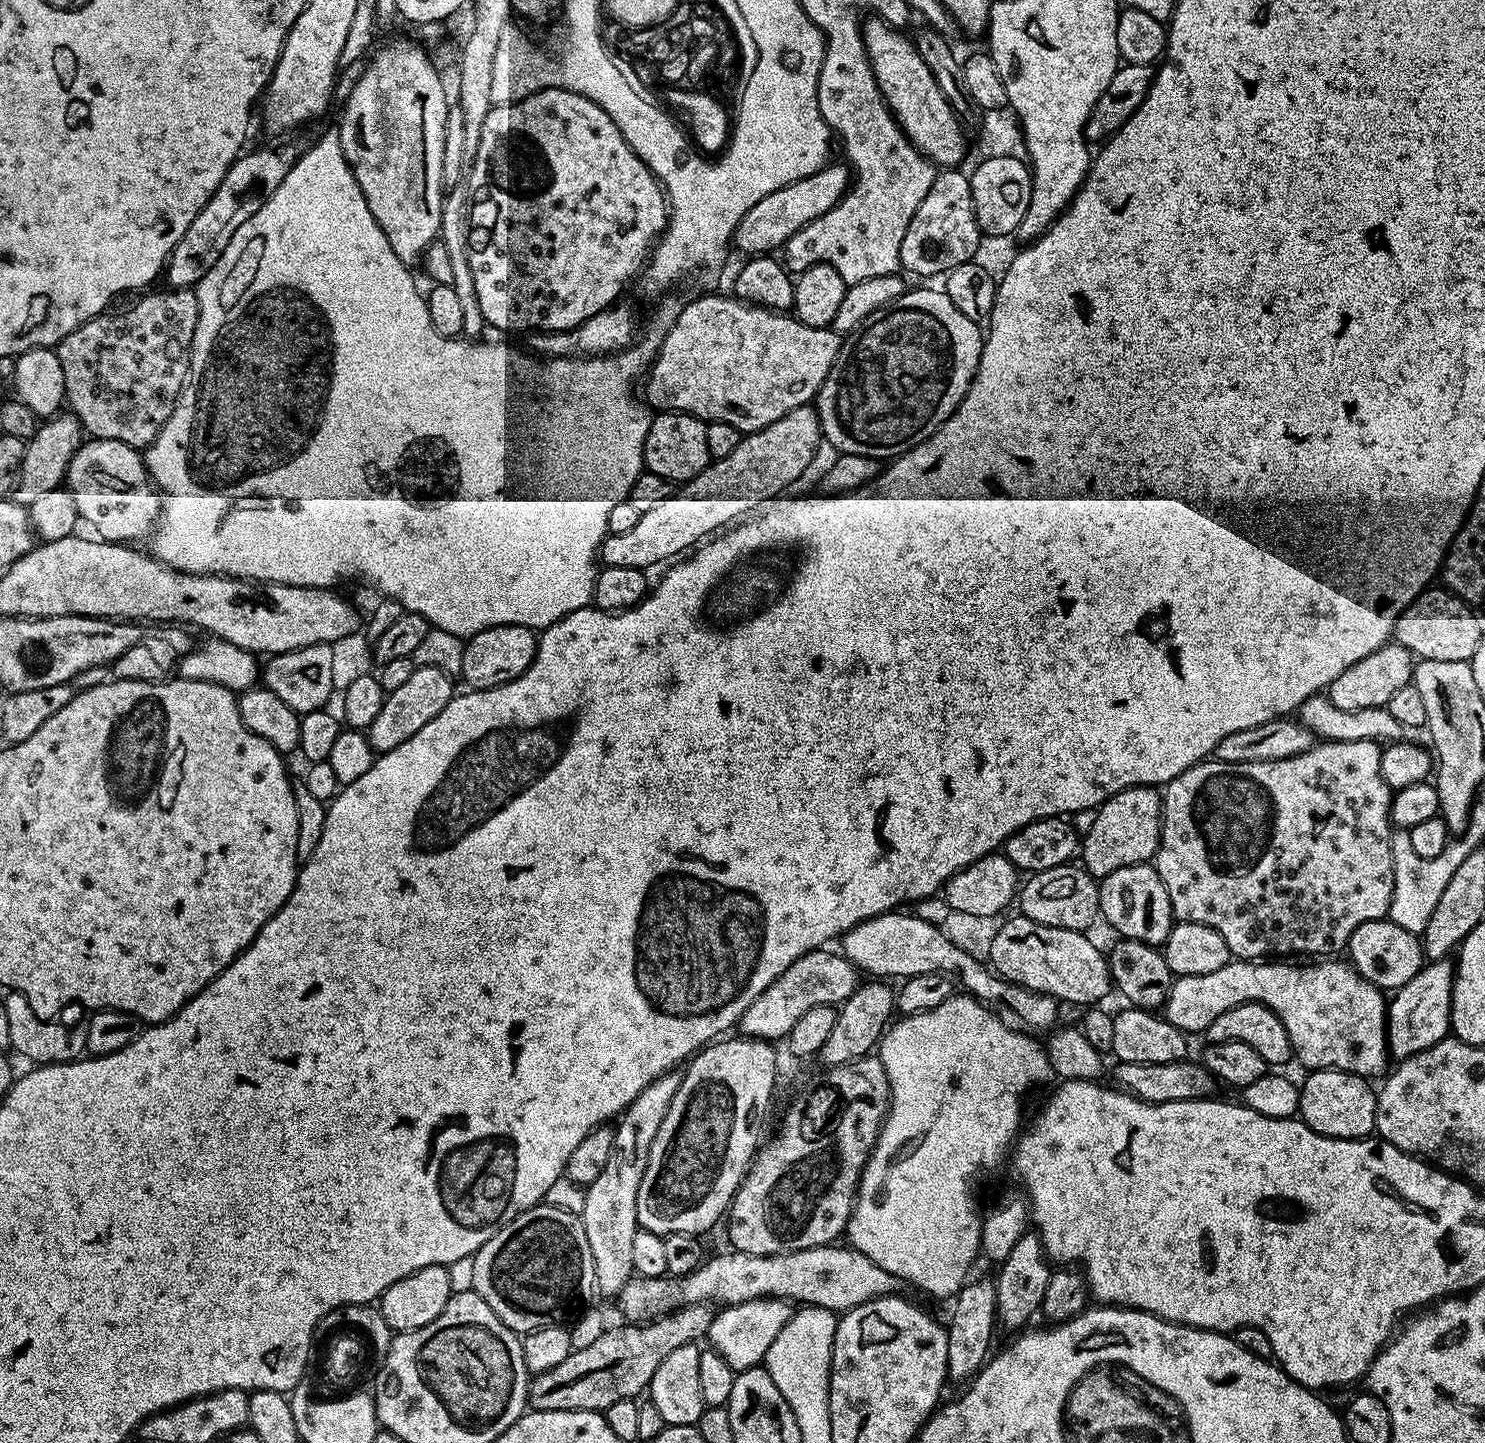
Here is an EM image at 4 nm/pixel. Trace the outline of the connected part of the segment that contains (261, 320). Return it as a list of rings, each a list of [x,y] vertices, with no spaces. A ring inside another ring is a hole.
[[[339,139],[320,140],[308,153],[301,155],[295,166],[288,171],[286,178],[282,178],[282,186],[270,194],[264,205],[238,230],[234,230],[234,238],[230,238],[230,246],[222,250],[218,262],[202,279],[195,285],[196,301],[198,302],[198,326],[194,330],[194,342],[192,343],[192,355],[188,366],[188,378],[180,396],[176,399],[174,410],[170,418],[162,426],[158,438],[152,444],[149,444],[143,453],[144,465],[148,468],[148,475],[152,477],[152,483],[163,493],[160,502],[160,518],[158,527],[151,533],[152,548],[151,555],[162,564],[167,564],[170,568],[176,568],[180,572],[191,572],[193,576],[210,576],[219,574],[221,576],[235,576],[237,580],[250,580],[253,582],[263,582],[266,584],[289,584],[290,586],[302,586],[303,588],[327,588],[336,586],[339,580],[365,580],[372,588],[380,591],[381,597],[389,600],[399,600],[403,603],[407,611],[414,614],[422,614],[432,628],[441,628],[443,631],[449,631],[461,638],[467,638],[478,634],[487,628],[502,626],[503,624],[517,624],[526,626],[533,630],[543,630],[548,628],[554,622],[574,614],[578,610],[589,607],[593,603],[596,594],[596,574],[598,571],[598,553],[600,543],[604,541],[605,536],[609,535],[608,523],[610,522],[610,510],[618,506],[618,502],[627,500],[628,494],[640,473],[645,471],[644,466],[644,443],[646,434],[650,432],[653,409],[649,407],[643,399],[636,397],[636,379],[643,377],[649,371],[649,362],[656,359],[656,351],[662,346],[666,334],[674,326],[678,314],[682,314],[685,306],[683,299],[672,296],[669,300],[664,300],[656,308],[656,313],[648,320],[648,325],[643,325],[638,339],[631,346],[623,348],[621,352],[613,352],[611,356],[581,356],[579,358],[569,358],[566,356],[557,356],[549,359],[547,362],[541,362],[531,355],[523,356],[516,348],[511,348],[508,344],[480,344],[484,342],[473,342],[468,338],[449,338],[439,336],[430,322],[430,310],[428,302],[423,291],[416,289],[416,280],[411,276],[409,265],[403,264],[394,254],[386,234],[382,234],[380,227],[376,225],[374,214],[370,214],[370,206],[358,186],[358,182],[352,176],[350,166],[342,154],[342,146]],[[523,384],[532,384],[536,391],[536,416],[540,419],[540,428],[536,436],[528,436],[524,440],[524,449],[516,448],[512,441],[512,396],[520,392]]]

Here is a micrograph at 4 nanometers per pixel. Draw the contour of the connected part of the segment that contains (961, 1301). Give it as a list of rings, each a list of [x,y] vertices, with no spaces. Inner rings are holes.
[[[969,1279],[956,1293],[954,1303],[956,1305],[952,1308],[952,1321],[947,1321],[946,1324],[948,1330],[946,1366],[948,1367],[948,1380],[964,1386],[988,1363],[990,1353],[993,1351],[992,1335],[998,1332],[995,1283],[991,1279]]]

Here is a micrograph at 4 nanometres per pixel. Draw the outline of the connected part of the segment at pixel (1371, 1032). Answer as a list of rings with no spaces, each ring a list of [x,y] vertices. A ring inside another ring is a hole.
[[[1232,958],[1222,970],[1175,977],[1162,1015],[1180,1032],[1204,1034],[1218,1014],[1226,1014],[1226,1010],[1234,1010],[1234,1006],[1242,1004],[1261,1004],[1282,1018],[1293,1057],[1300,1059],[1305,1069],[1337,1068],[1340,1072],[1373,1078],[1380,1071],[1383,1073],[1390,1061],[1386,996],[1357,974],[1351,963],[1336,959],[1340,958],[1300,963]]]

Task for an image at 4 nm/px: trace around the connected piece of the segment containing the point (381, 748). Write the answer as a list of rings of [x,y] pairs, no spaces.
[[[430,665],[413,667],[410,679],[402,686],[398,686],[398,690],[385,695],[382,711],[366,730],[367,740],[372,745],[372,750],[376,754],[394,750],[402,746],[402,742],[418,734],[418,730],[426,726],[426,722],[438,718],[438,714],[442,714],[444,707],[452,700],[454,695],[452,684],[454,684],[453,677],[448,676],[441,669]]]

